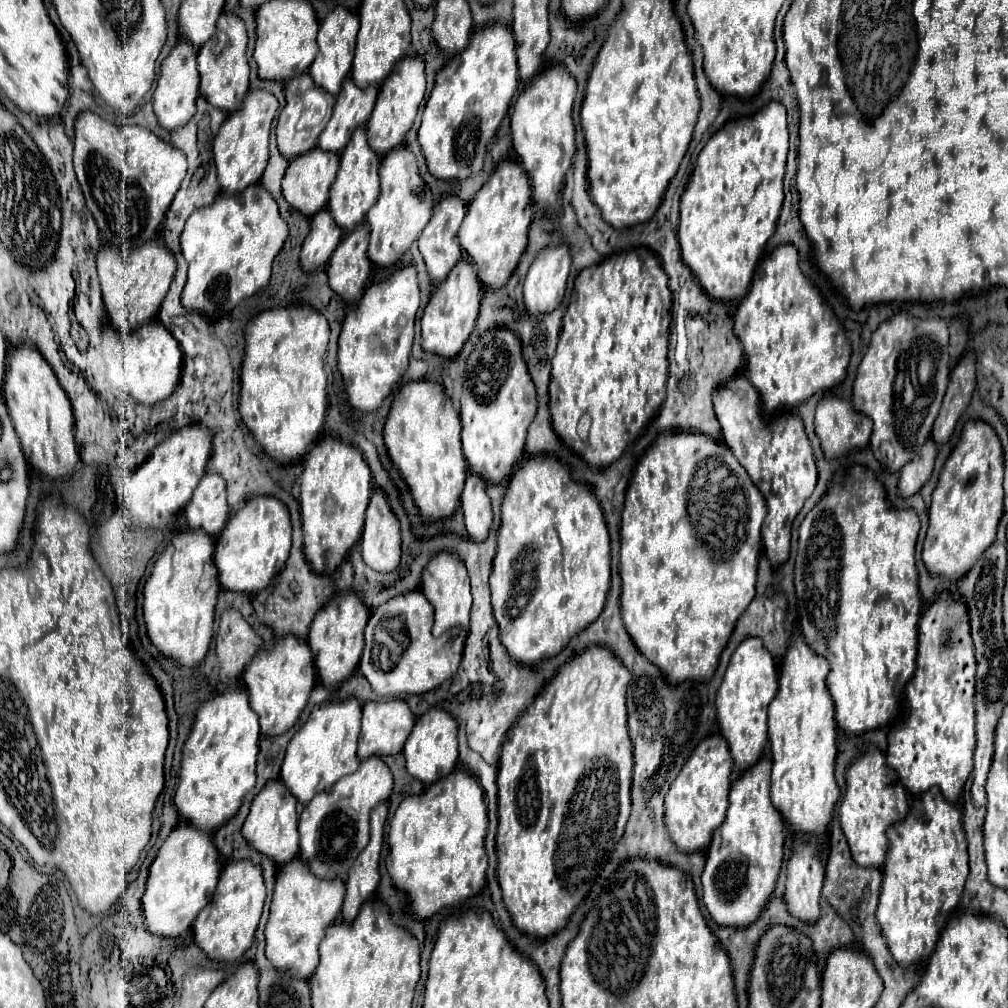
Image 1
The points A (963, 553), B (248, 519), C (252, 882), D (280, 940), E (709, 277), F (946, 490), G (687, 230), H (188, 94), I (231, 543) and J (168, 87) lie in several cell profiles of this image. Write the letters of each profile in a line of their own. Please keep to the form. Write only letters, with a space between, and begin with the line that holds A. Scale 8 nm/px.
A F
B I
C
D
E G
H J

